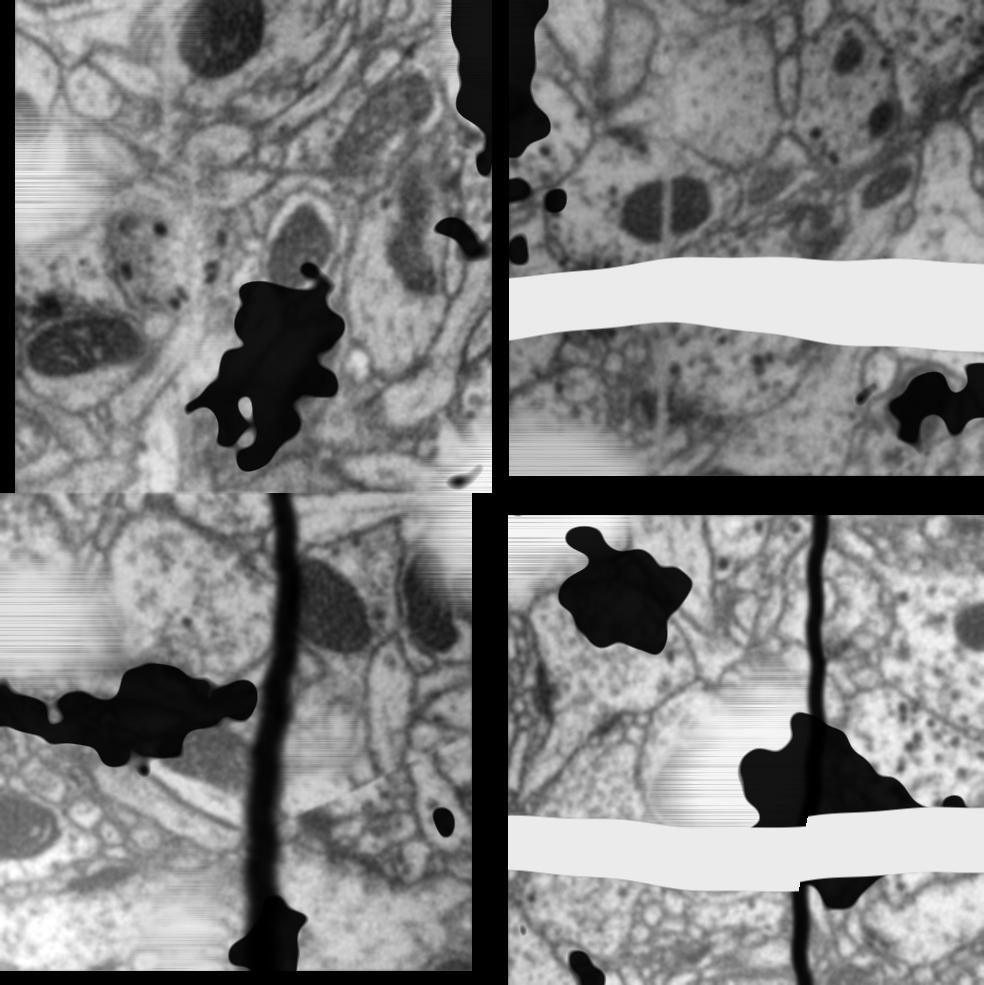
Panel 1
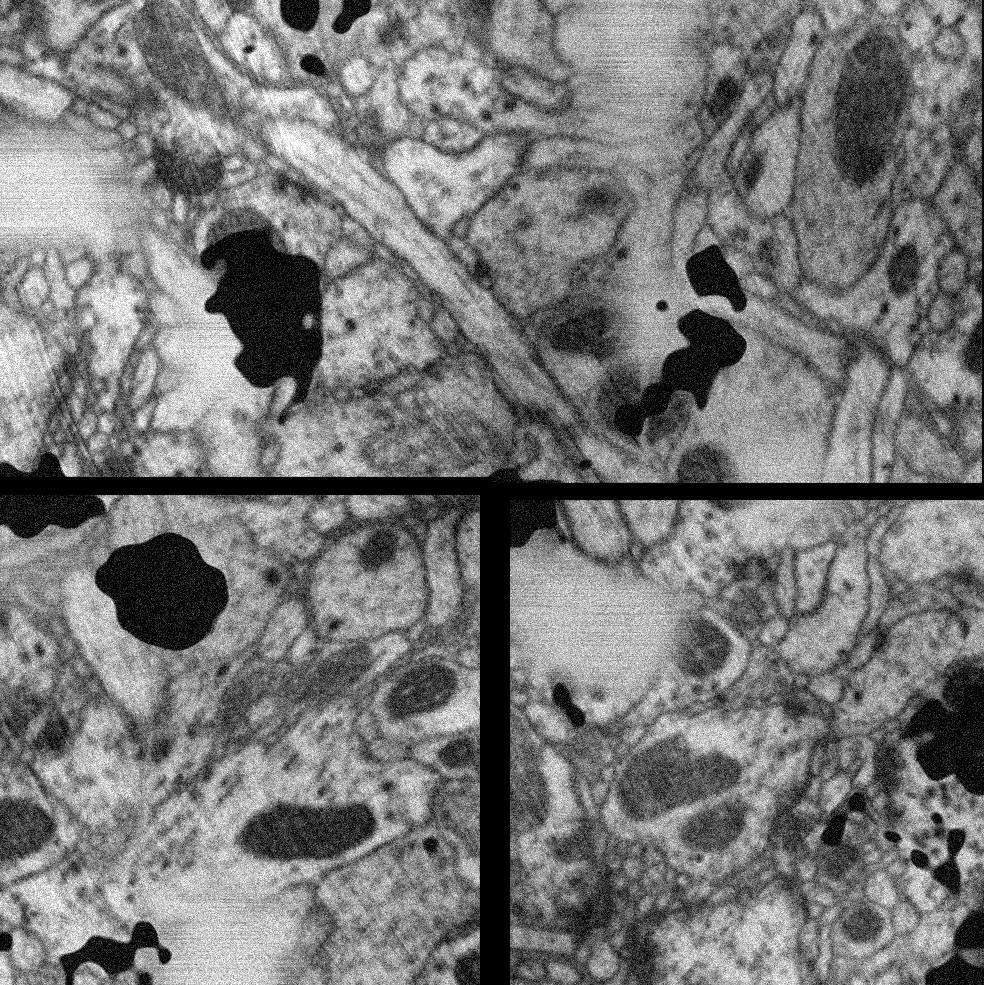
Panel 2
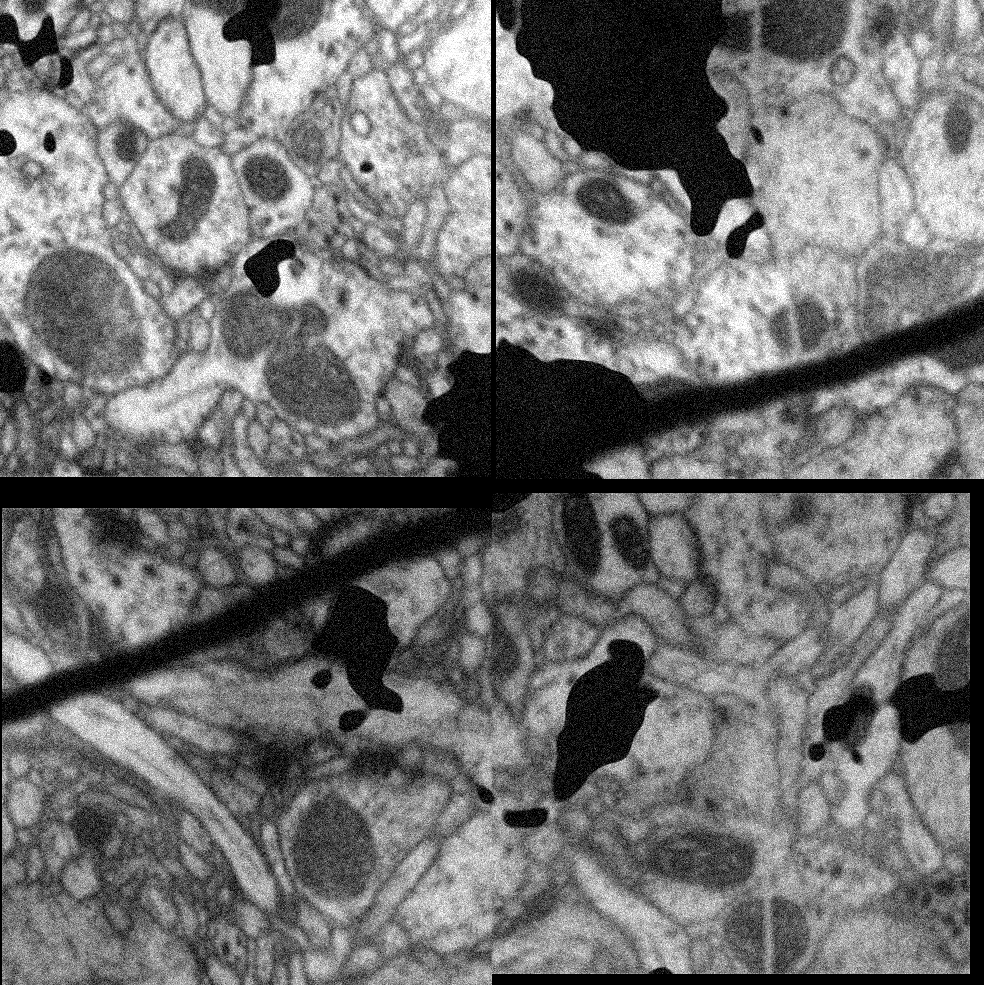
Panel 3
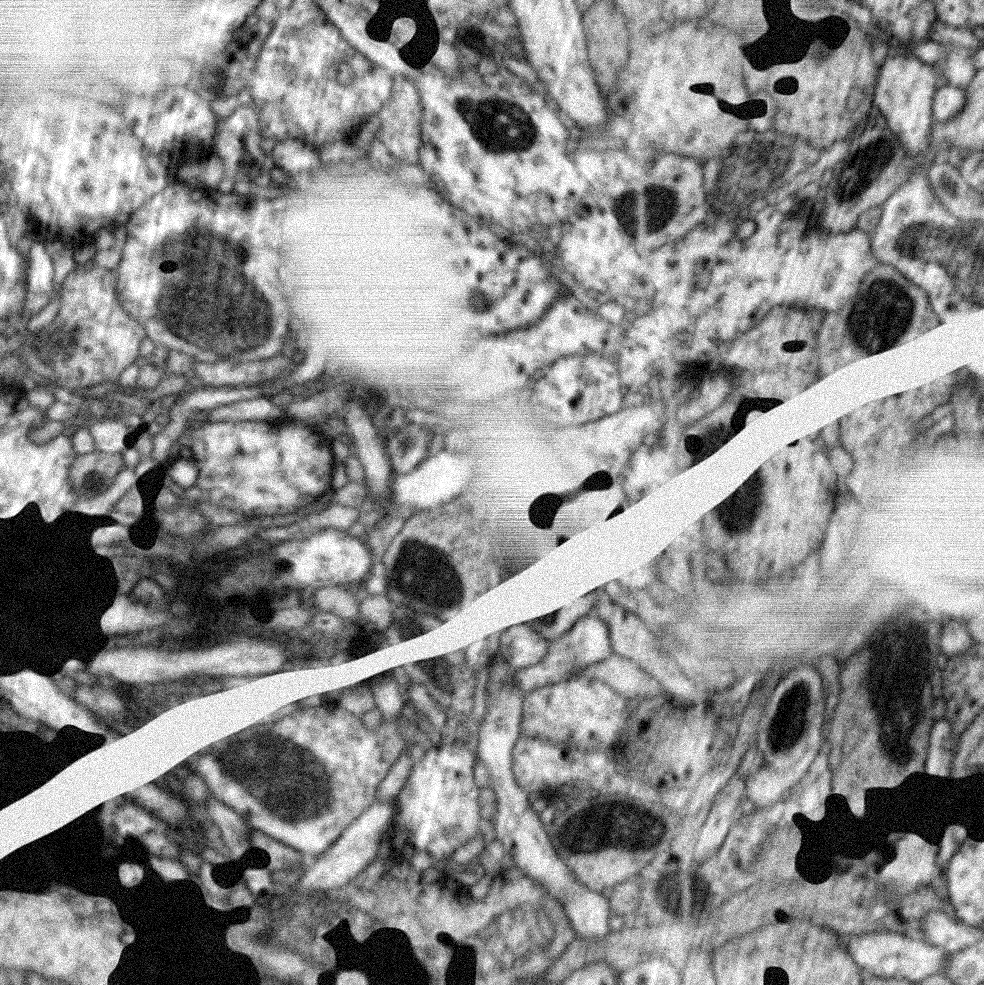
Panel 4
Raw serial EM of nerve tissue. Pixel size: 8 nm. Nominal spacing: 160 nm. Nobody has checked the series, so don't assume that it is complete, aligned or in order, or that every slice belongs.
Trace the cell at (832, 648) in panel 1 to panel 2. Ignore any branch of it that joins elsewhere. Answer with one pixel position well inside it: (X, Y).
(811, 566)

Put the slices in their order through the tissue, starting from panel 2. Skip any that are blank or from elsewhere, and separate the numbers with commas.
2, 3, 4, 1

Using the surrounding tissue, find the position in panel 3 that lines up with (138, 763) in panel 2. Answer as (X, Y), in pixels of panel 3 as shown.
(786, 333)

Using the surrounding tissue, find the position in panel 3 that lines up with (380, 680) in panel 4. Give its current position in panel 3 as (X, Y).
(448, 725)

